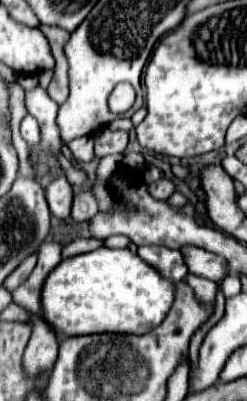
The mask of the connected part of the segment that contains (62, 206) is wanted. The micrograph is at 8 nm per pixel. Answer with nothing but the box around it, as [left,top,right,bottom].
[45,176,73,220]

